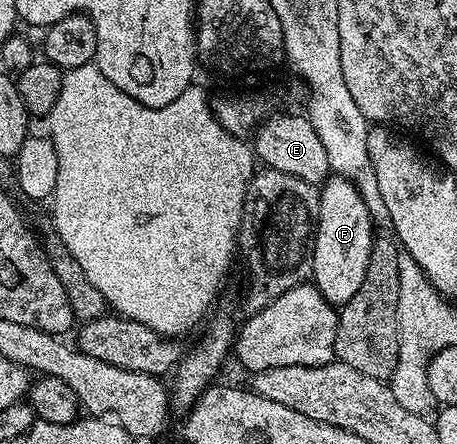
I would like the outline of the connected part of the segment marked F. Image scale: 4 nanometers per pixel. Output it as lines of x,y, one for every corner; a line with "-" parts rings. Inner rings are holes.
333,175
320,186
321,202
317,234
313,237
312,284
334,307
346,305
359,291
359,283
367,275
367,263
373,250
375,226
363,195
348,177

